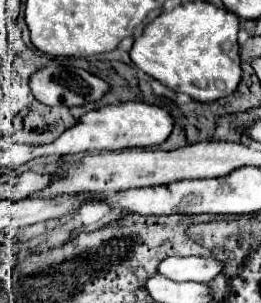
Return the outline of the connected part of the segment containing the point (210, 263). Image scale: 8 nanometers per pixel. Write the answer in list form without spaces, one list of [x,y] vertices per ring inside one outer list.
[[[166,258],[158,264],[158,274],[170,280],[194,280],[194,282],[208,282],[222,270],[222,264],[214,258]]]

